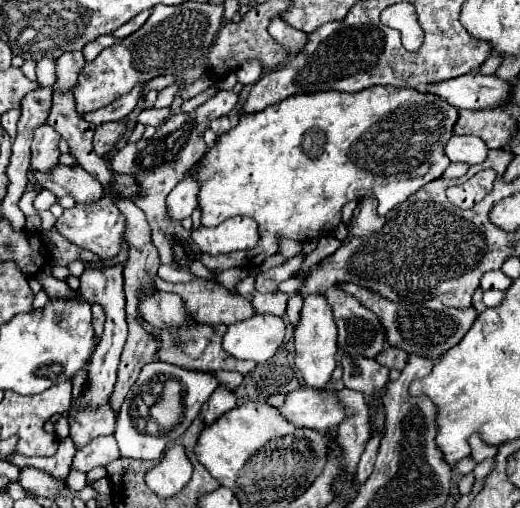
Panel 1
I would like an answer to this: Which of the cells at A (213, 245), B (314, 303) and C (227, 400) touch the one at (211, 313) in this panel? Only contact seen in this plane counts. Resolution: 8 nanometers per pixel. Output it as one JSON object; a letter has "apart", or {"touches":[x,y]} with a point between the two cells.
{"A":"apart","B":"apart","C":"apart"}

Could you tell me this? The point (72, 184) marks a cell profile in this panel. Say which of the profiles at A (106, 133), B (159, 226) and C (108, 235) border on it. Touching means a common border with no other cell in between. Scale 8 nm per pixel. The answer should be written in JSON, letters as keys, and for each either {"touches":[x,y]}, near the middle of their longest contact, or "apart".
{"A":"apart","B":"apart","C":{"touches":[96,200]}}

